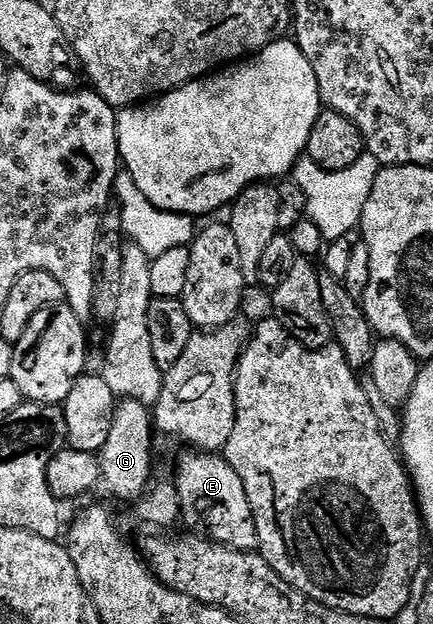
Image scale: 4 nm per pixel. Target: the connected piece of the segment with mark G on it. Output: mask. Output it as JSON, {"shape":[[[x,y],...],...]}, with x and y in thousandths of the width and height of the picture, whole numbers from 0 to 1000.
{"shape":[[[303,389],[286,394],[282,415],[282,486],[273,505],[254,516],[259,542],[249,546],[249,567],[240,572],[236,601],[254,627],[263,627],[279,638],[298,636],[305,643],[270,641],[263,684],[254,684],[254,704],[245,704],[245,716],[236,716],[226,728],[231,736],[231,766],[238,782],[277,803],[321,804],[344,785],[346,745],[351,742],[351,694],[356,696],[356,662],[344,652],[358,651],[370,638],[379,619],[381,593],[365,588],[356,575],[356,556],[346,556],[346,486],[356,479],[346,466],[346,428],[351,413],[328,402],[328,396]]]}

